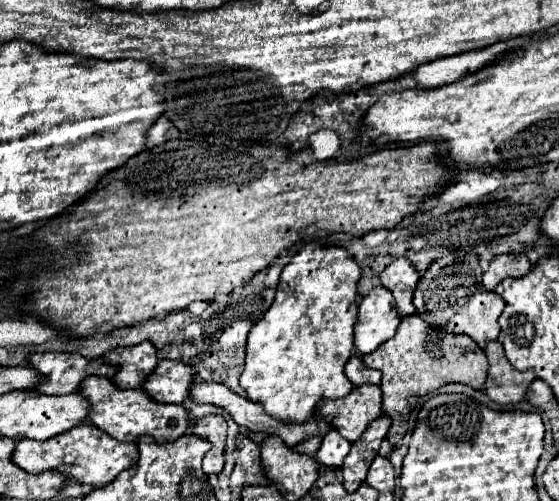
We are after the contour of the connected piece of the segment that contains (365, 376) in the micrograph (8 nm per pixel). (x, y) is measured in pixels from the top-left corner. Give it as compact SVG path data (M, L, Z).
M350 357L346 363L346 375L354 385L360 383L380 383L380 371L368 369L360 357Z

